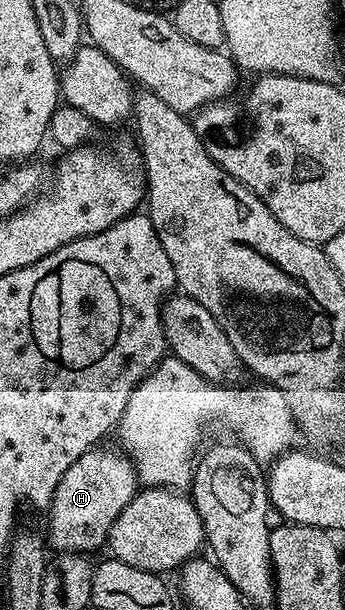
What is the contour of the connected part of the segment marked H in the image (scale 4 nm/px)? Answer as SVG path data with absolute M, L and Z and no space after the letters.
M96 446L81 454L69 470L65 470L65 478L57 482L57 490L51 499L51 507L46 509L47 536L51 539L50 547L56 553L81 552L95 554L107 542L109 530L113 530L113 522L117 522L117 514L129 506L129 502L140 491L139 476L135 472L135 464L131 457L122 451L114 452L111 448Z

